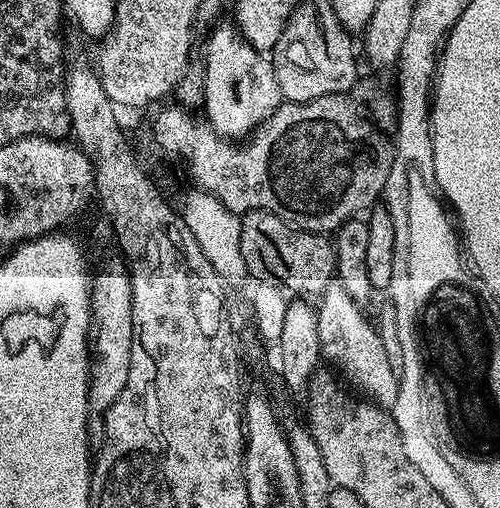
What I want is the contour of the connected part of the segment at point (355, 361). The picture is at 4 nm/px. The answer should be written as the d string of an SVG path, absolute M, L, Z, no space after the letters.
M341 285L328 286L321 295L321 301L323 303L317 306L317 336L321 336L322 357L326 361L328 358L332 362L330 365L360 395L366 396L377 406L391 408L397 400L399 376L393 374L376 323L363 315L366 314L364 307L358 306Z

